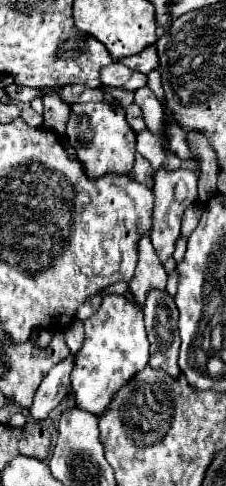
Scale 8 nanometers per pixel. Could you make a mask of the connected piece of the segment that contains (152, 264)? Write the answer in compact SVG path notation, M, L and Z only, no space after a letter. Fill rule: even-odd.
M149 234L141 238L139 242L139 262L135 268L135 276L129 282L129 292L135 298L137 306L145 304L145 296L149 290L165 290L167 274L163 270L163 264L159 262Z

